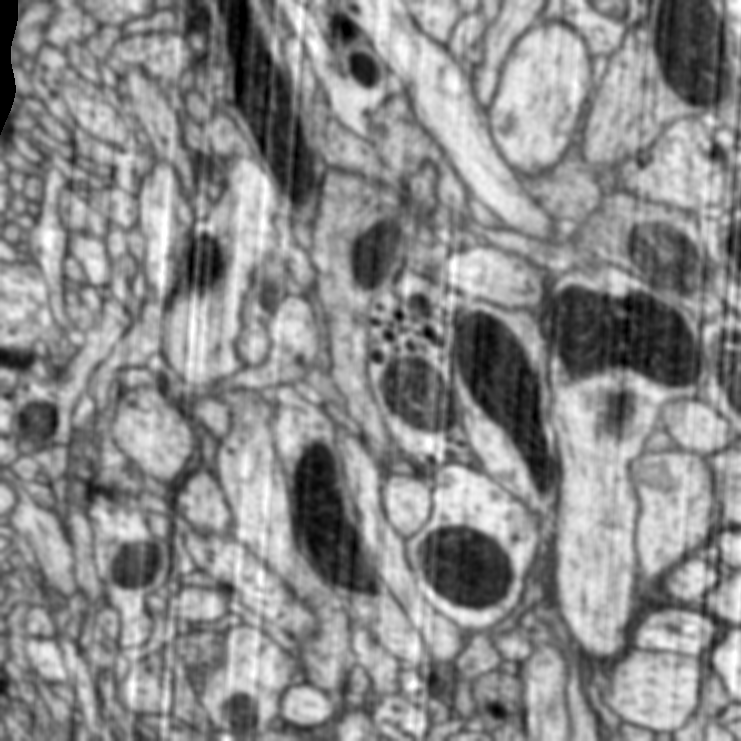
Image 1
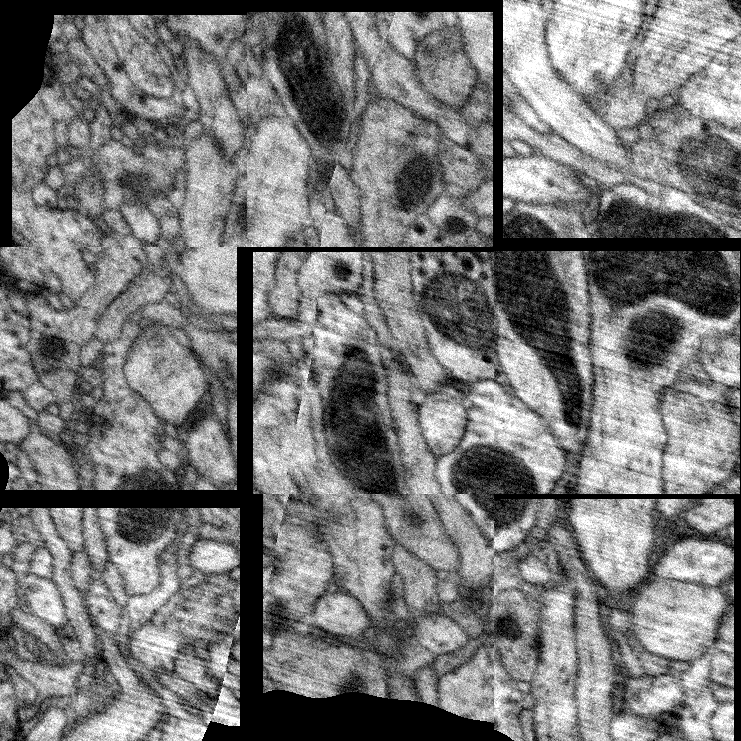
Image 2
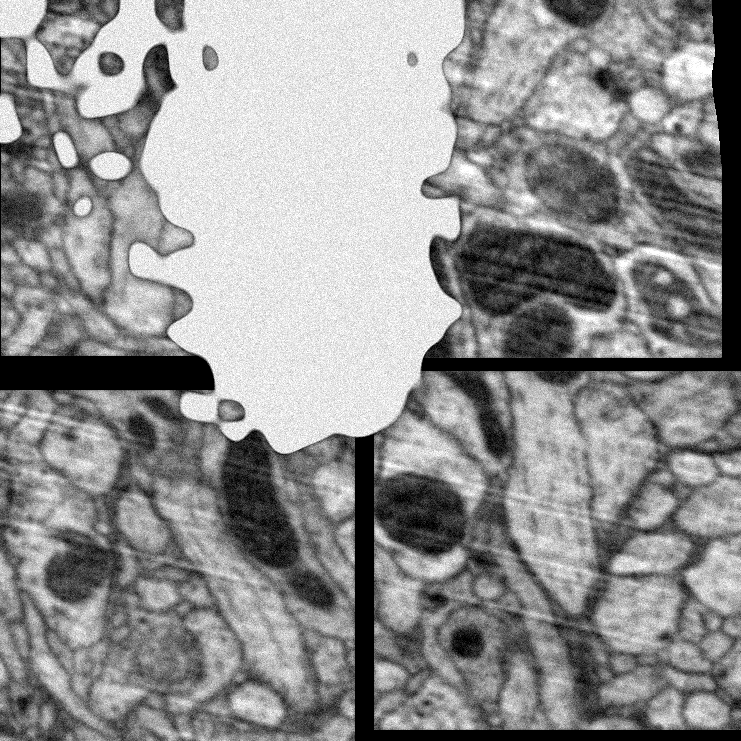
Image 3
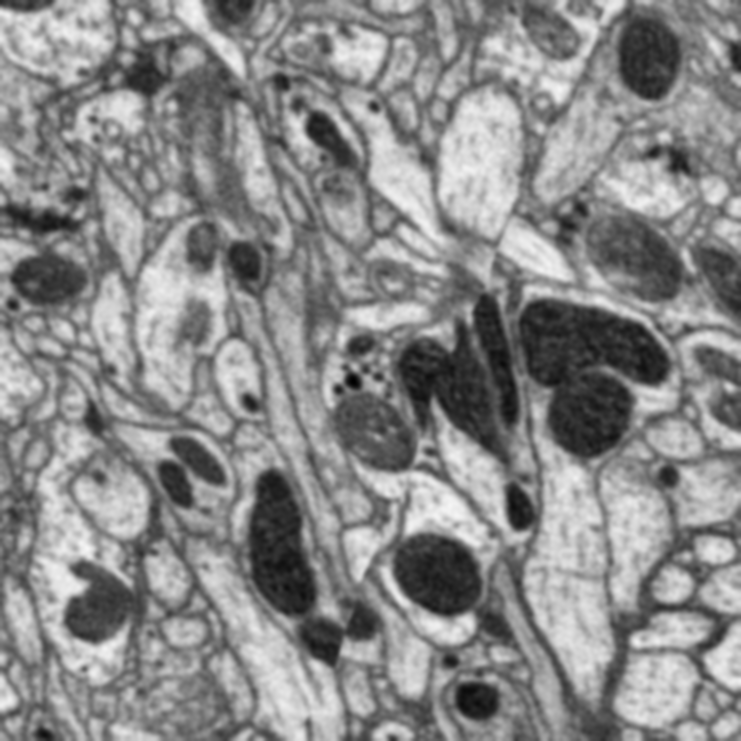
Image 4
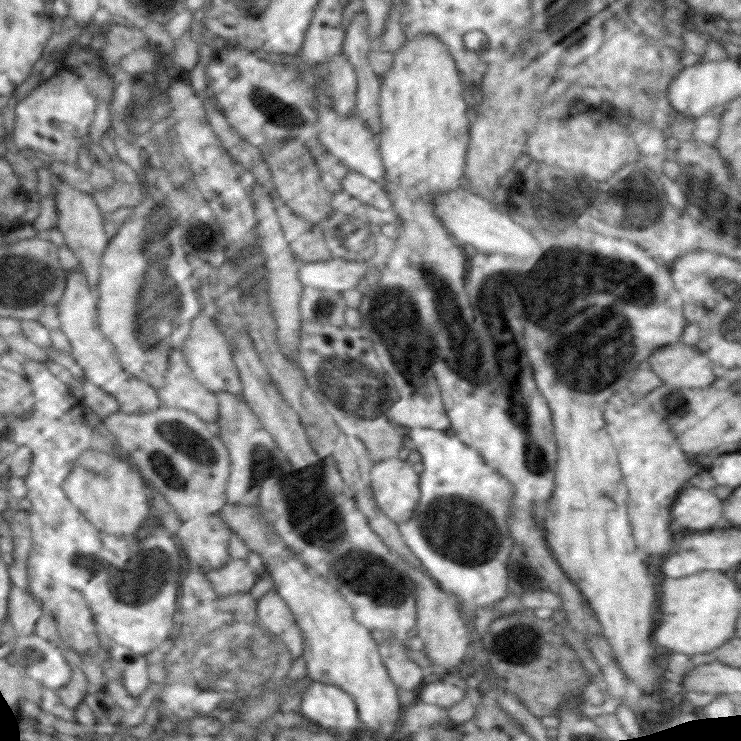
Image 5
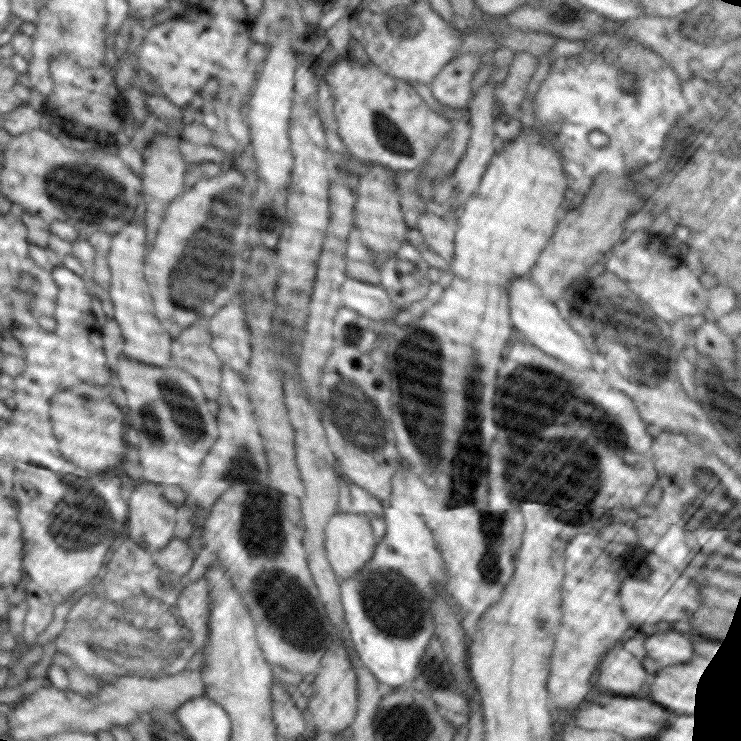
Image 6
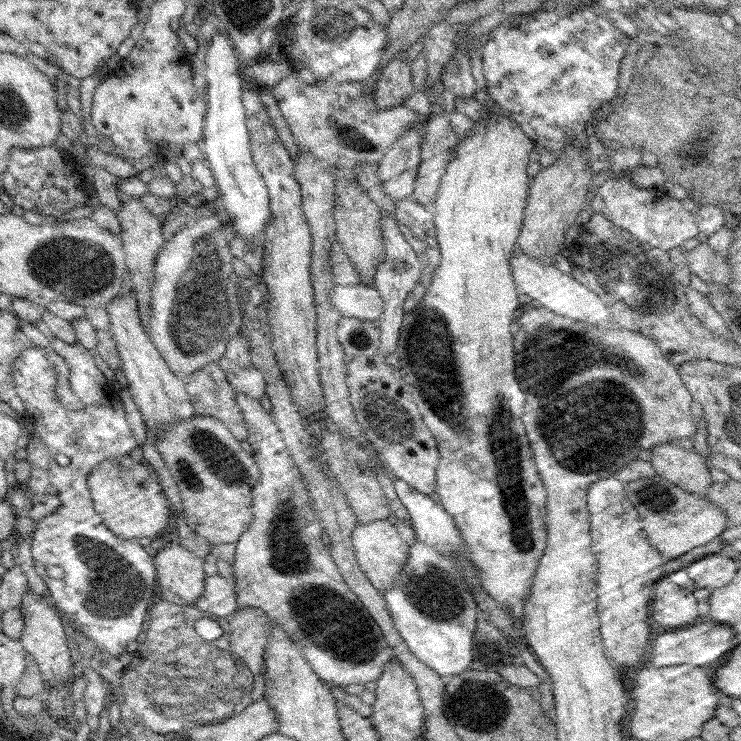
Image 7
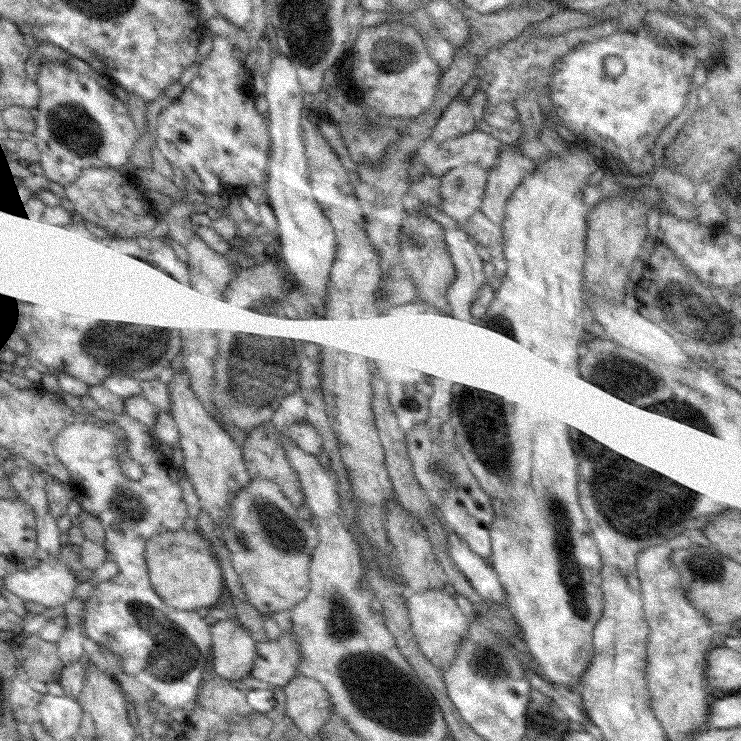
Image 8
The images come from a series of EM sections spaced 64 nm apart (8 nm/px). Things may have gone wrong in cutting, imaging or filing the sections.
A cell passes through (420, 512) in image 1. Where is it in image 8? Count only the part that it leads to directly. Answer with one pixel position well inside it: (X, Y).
(439, 627)

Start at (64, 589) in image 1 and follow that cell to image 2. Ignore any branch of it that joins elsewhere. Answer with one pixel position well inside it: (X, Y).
(58, 476)

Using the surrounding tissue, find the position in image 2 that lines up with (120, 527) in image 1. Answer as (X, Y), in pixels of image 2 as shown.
(125, 461)

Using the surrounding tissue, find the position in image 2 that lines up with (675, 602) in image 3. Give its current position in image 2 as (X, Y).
(723, 614)

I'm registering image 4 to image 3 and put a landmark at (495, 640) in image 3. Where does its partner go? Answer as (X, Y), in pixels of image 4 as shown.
(502, 705)

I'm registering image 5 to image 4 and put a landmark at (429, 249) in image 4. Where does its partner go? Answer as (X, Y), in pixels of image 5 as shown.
(383, 200)

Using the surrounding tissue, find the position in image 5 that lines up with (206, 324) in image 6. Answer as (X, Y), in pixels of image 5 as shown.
(182, 358)

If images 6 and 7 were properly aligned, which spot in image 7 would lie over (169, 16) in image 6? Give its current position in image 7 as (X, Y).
(105, 74)

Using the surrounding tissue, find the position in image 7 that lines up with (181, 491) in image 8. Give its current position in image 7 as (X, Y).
(129, 425)

